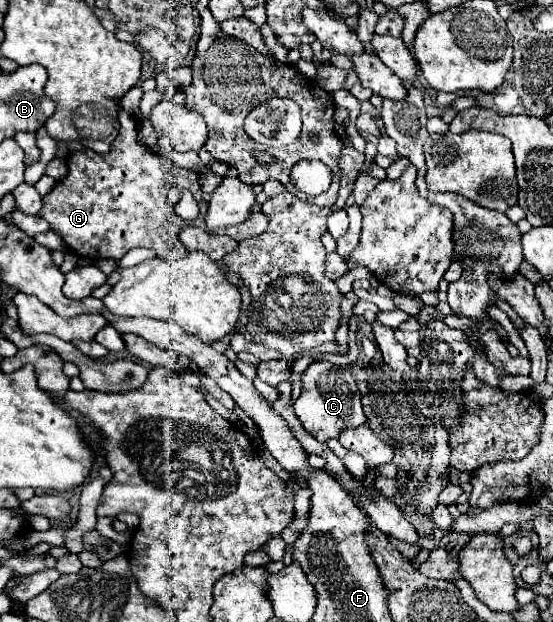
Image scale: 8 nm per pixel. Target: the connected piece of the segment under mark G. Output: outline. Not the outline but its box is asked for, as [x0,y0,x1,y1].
[39,109,207,261]

